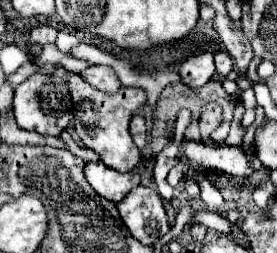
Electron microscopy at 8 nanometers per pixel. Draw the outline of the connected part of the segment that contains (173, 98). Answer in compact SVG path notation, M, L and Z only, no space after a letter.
M178 82L178 84L168 84L168 86L162 90L162 94L160 94L158 102L156 102L156 108L154 108L152 140L150 140L152 154L156 156L162 148L166 148L166 146L172 142L172 136L174 136L174 122L176 122L176 116L178 116L178 112L180 112L182 108L188 108L190 112L192 112L192 110L196 110L196 114L192 114L192 122L188 124L188 128L186 128L186 132L184 132L184 140L196 140L196 142L202 142L200 132L198 132L198 118L200 118L200 108L202 108L206 102L218 102L218 104L222 106L224 122L220 124L220 126L218 126L218 128L216 128L216 130L214 130L211 134L213 142L222 143L229 133L230 123L233 120L233 110L235 107L234 102L229 102L227 100L238 100L237 94L230 95L226 91L224 93L222 84L218 84L218 82L214 82L214 86L212 86L212 82L208 82L208 84L206 84L204 88L200 88L200 90L192 90L192 88L184 86L182 82Z

